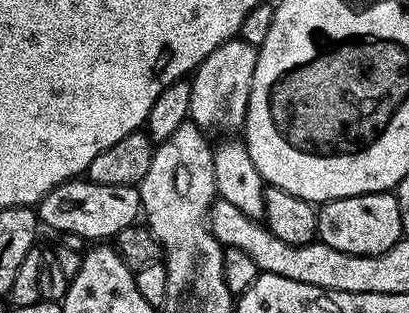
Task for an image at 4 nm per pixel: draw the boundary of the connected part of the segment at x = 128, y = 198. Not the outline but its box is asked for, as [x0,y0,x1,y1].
[38,176,141,240]

